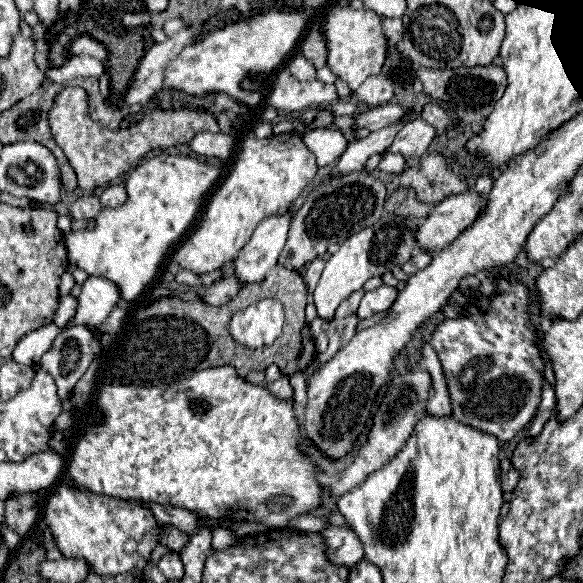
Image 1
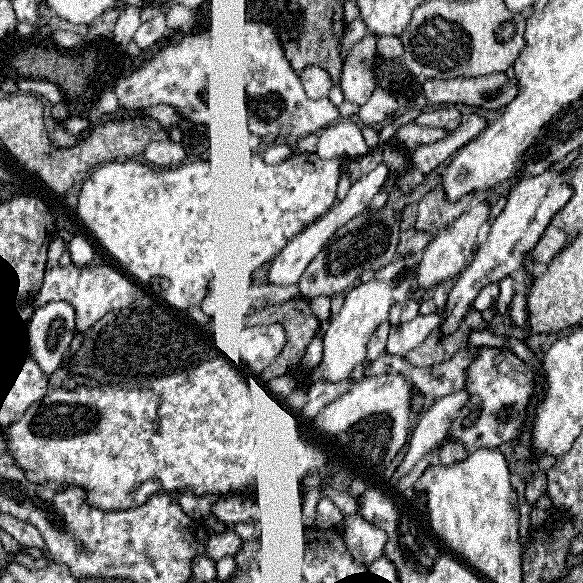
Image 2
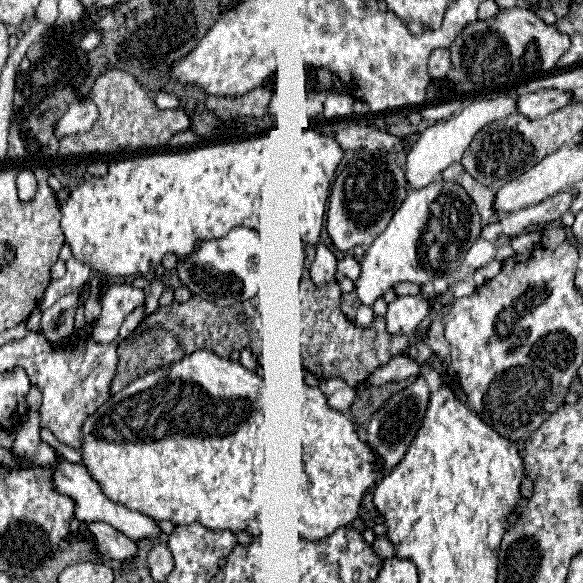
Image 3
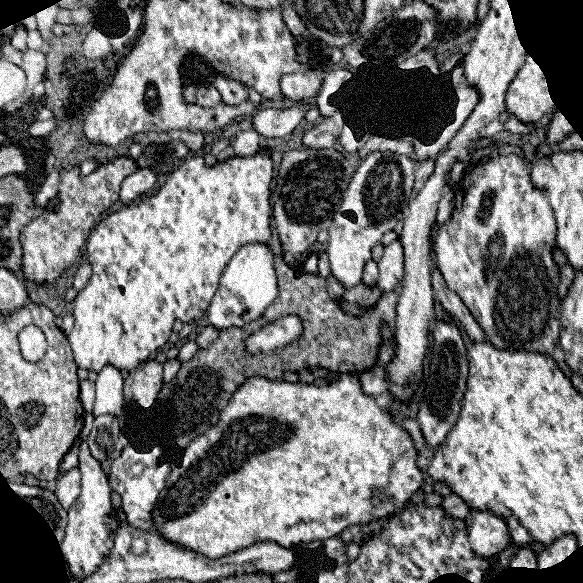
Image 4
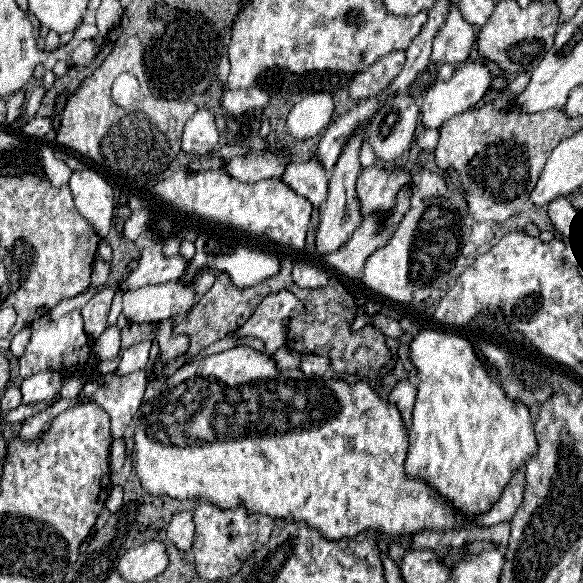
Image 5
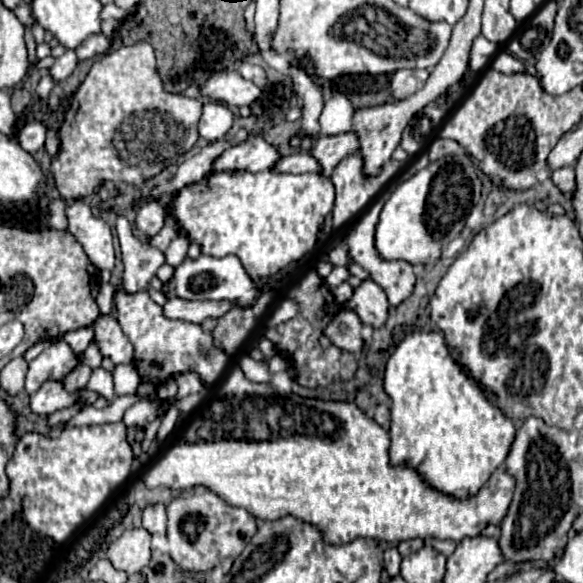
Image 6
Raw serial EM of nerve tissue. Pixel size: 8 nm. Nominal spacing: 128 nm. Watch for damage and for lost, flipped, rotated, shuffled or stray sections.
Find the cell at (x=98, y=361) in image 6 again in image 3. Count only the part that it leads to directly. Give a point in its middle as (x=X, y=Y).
(x=58, y=322)

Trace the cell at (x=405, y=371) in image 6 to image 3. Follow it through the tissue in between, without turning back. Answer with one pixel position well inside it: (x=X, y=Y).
(x=447, y=506)

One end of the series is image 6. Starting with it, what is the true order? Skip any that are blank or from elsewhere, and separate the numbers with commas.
6, 5, 3, 4, 1, 2

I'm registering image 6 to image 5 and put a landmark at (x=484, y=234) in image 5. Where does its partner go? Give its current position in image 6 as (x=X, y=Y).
(x=487, y=207)

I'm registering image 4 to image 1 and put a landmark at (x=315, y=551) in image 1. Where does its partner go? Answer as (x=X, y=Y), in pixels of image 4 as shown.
(x=417, y=529)

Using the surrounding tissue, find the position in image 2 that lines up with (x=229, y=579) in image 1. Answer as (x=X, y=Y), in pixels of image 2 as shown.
(x=248, y=571)

